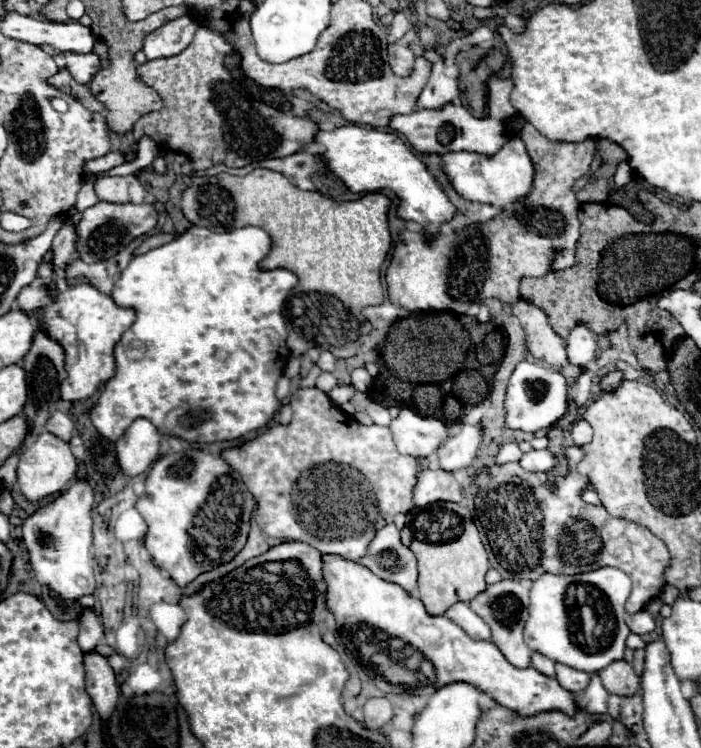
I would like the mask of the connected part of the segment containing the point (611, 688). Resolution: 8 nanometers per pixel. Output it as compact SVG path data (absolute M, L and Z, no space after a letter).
M614 661L606 669L602 669L598 675L608 693L632 697L634 693L640 691L640 677L634 673L632 665L626 661Z

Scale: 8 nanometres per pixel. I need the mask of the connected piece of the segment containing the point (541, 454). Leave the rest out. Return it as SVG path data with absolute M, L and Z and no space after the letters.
M544 449L544 451L530 451L530 453L524 453L524 457L520 459L520 465L526 469L526 471L550 471L554 465L556 465L556 457Z

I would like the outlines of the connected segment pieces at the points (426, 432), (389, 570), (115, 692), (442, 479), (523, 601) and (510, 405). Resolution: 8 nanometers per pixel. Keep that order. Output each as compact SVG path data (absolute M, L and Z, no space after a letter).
M404 407L400 415L390 423L390 431L394 433L396 447L402 455L428 457L446 439L450 429L446 421L422 417L412 409Z
M388 523L376 533L366 557L362 557L360 563L374 575L398 583L408 593L416 595L416 557L402 545L400 529L396 529L394 523Z
M94 653L84 655L86 665L86 691L92 697L92 703L104 723L104 727L110 725L110 717L116 709L116 701L120 695L120 687L116 683L116 675L112 667L108 665L106 657Z
M426 469L418 475L418 483L414 487L412 503L418 509L424 509L436 501L460 501L462 499L462 487L454 479L452 473L446 473L442 469Z
M504 579L500 583L488 585L486 591L482 591L474 601L470 601L470 609L474 609L474 613L478 613L488 623L494 645L514 667L520 667L520 669L528 667L532 657L532 651L524 643L524 635L522 635L528 619L528 595L530 595L530 587L526 583L518 579Z
M520 361L510 377L506 399L504 399L504 411L506 411L504 427L526 431L526 433L536 433L536 431L548 429L566 415L568 403L570 403L568 381L562 373L540 367L530 361Z

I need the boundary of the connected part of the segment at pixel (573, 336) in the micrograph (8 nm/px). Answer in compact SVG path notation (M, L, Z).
M576 325L570 331L566 343L568 343L568 359L572 365L584 367L596 359L598 343L596 343L596 337L592 335L592 331L588 327Z

